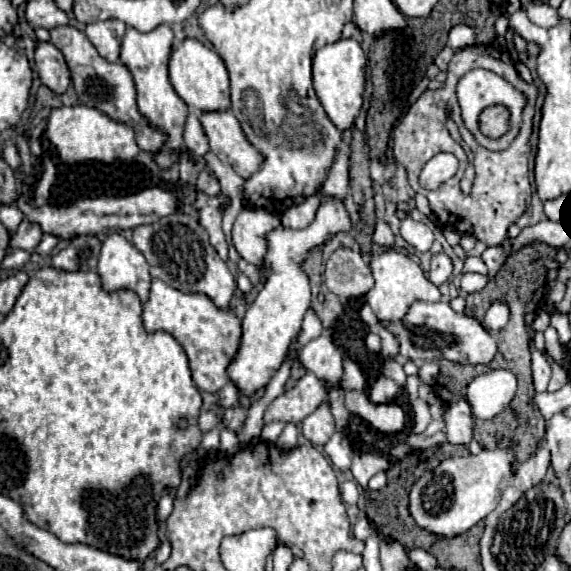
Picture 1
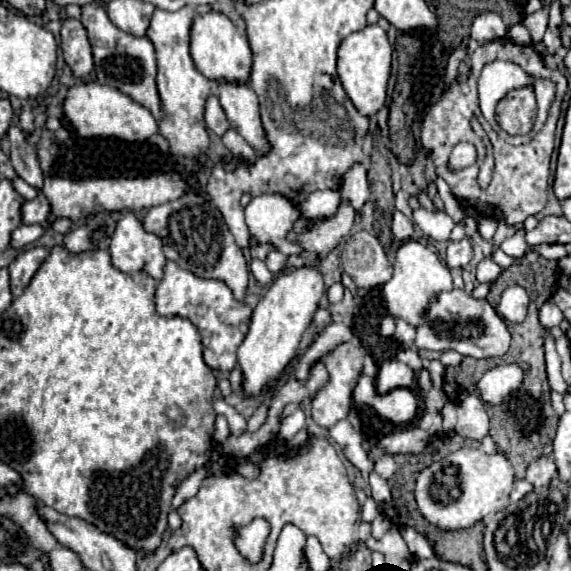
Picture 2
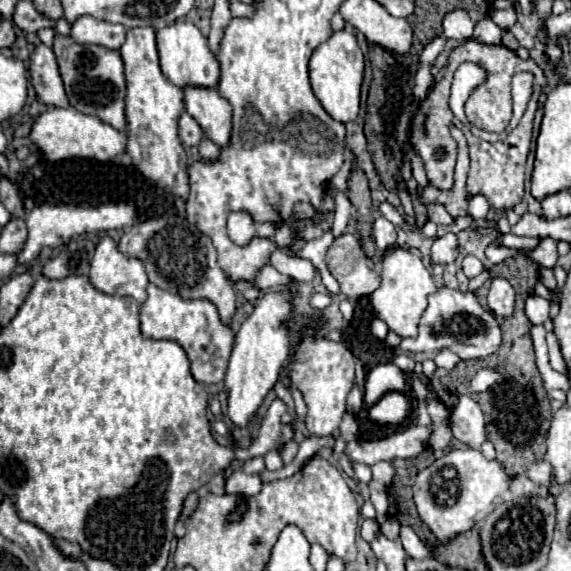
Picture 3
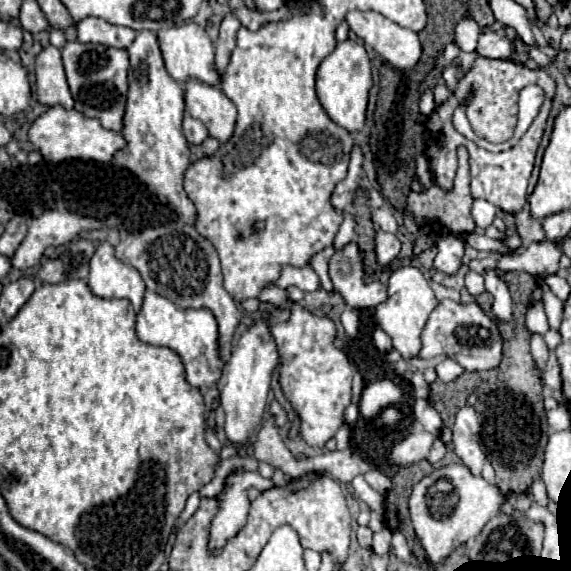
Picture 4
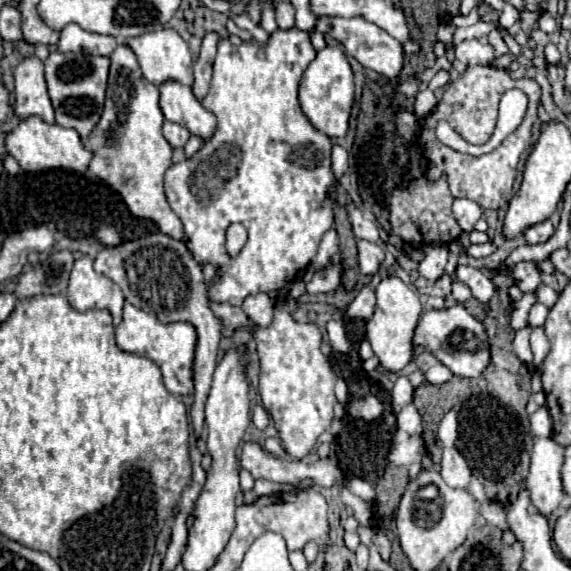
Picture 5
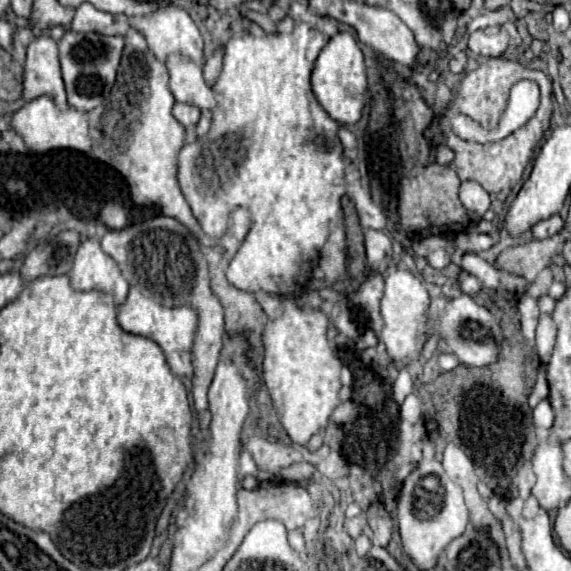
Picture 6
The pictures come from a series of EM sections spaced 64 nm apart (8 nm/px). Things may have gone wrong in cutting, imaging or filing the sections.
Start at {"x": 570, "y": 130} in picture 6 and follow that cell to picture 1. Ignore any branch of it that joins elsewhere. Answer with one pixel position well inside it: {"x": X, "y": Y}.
{"x": 566, "y": 134}

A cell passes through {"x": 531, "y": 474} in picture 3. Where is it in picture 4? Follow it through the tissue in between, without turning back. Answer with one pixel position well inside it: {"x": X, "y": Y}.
{"x": 537, "y": 492}

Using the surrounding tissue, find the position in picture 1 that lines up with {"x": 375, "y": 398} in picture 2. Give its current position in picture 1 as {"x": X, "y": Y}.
{"x": 364, "y": 412}

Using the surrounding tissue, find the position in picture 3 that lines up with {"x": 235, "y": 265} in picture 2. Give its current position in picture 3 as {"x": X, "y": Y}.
{"x": 219, "y": 279}

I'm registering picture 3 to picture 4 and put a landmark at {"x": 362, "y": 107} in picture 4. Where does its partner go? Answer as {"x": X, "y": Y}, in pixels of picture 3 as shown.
{"x": 357, "y": 98}

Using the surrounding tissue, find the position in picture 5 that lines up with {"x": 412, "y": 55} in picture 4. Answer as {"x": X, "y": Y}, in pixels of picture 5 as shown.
{"x": 392, "y": 61}

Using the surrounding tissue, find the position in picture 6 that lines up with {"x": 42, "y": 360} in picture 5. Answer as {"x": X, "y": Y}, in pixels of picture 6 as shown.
{"x": 46, "y": 338}

